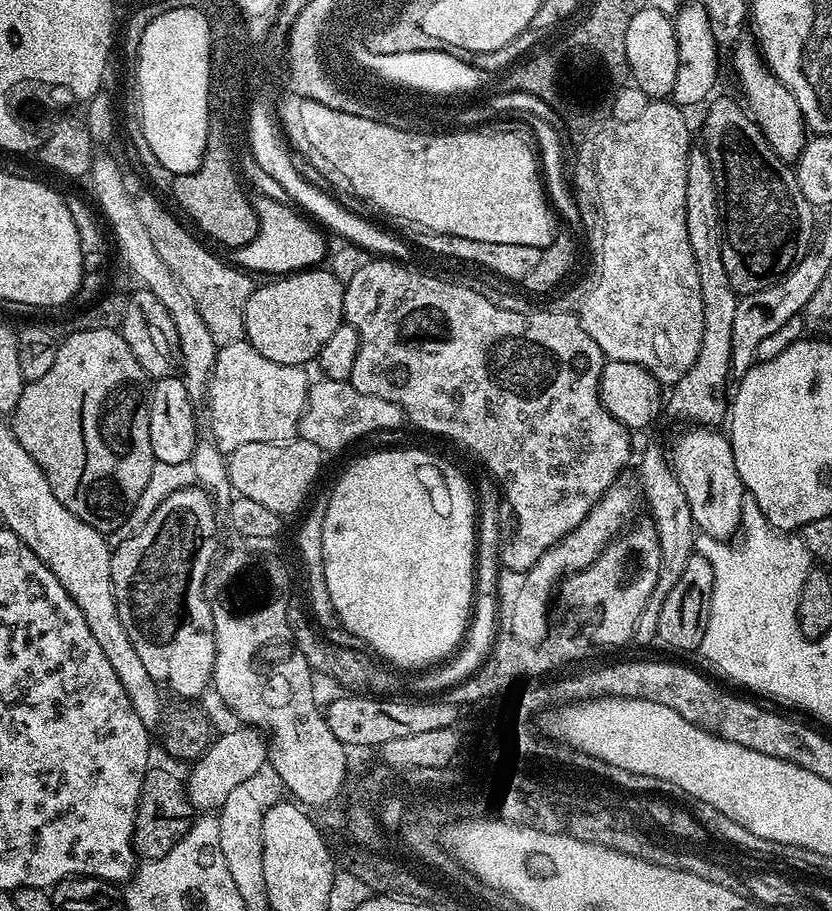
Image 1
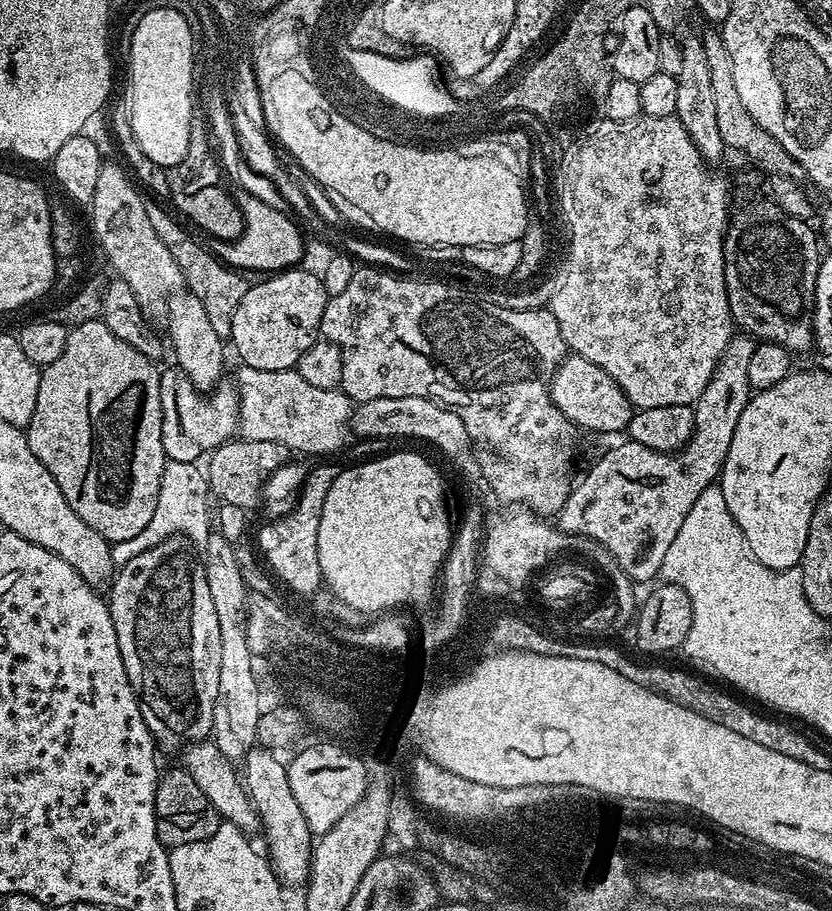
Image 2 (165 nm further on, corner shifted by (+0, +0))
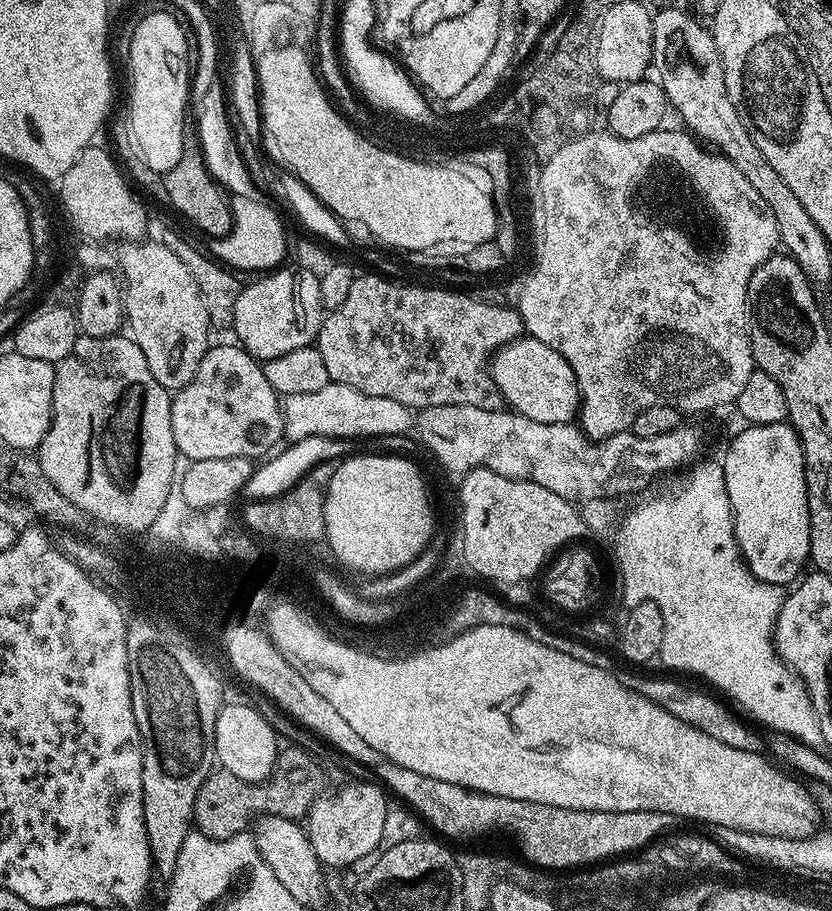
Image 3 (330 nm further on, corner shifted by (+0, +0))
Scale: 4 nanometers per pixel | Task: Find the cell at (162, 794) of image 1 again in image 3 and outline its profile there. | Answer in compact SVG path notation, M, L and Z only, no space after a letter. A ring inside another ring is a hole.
M292 746L288 750L279 753L272 775L261 784L234 778L234 774L225 770L209 772L198 790L198 798L194 798L192 823L195 831L212 840L225 840L247 833L250 825L261 816L281 816L287 820L303 821L325 791L324 772L302 748Z

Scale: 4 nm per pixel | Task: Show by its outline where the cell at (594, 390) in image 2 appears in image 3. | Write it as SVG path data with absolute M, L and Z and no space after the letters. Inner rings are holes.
M530 335L513 340L493 355L491 366L492 377L500 390L503 403L511 411L543 424L571 424L577 419L580 410L580 391L574 378L574 370L570 370L570 362L566 362L566 358L558 354L558 350L546 346L546 342L538 342Z

